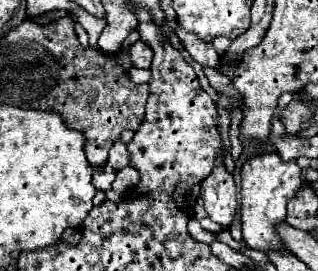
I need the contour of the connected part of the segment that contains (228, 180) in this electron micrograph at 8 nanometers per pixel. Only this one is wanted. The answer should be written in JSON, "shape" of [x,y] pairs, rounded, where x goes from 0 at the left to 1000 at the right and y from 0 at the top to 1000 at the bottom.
{"shape":[[[692,609],[673,616],[635,683],[635,756],[654,779],[654,801],[698,838],[723,838],[748,786],[742,675],[736,653]]]}

